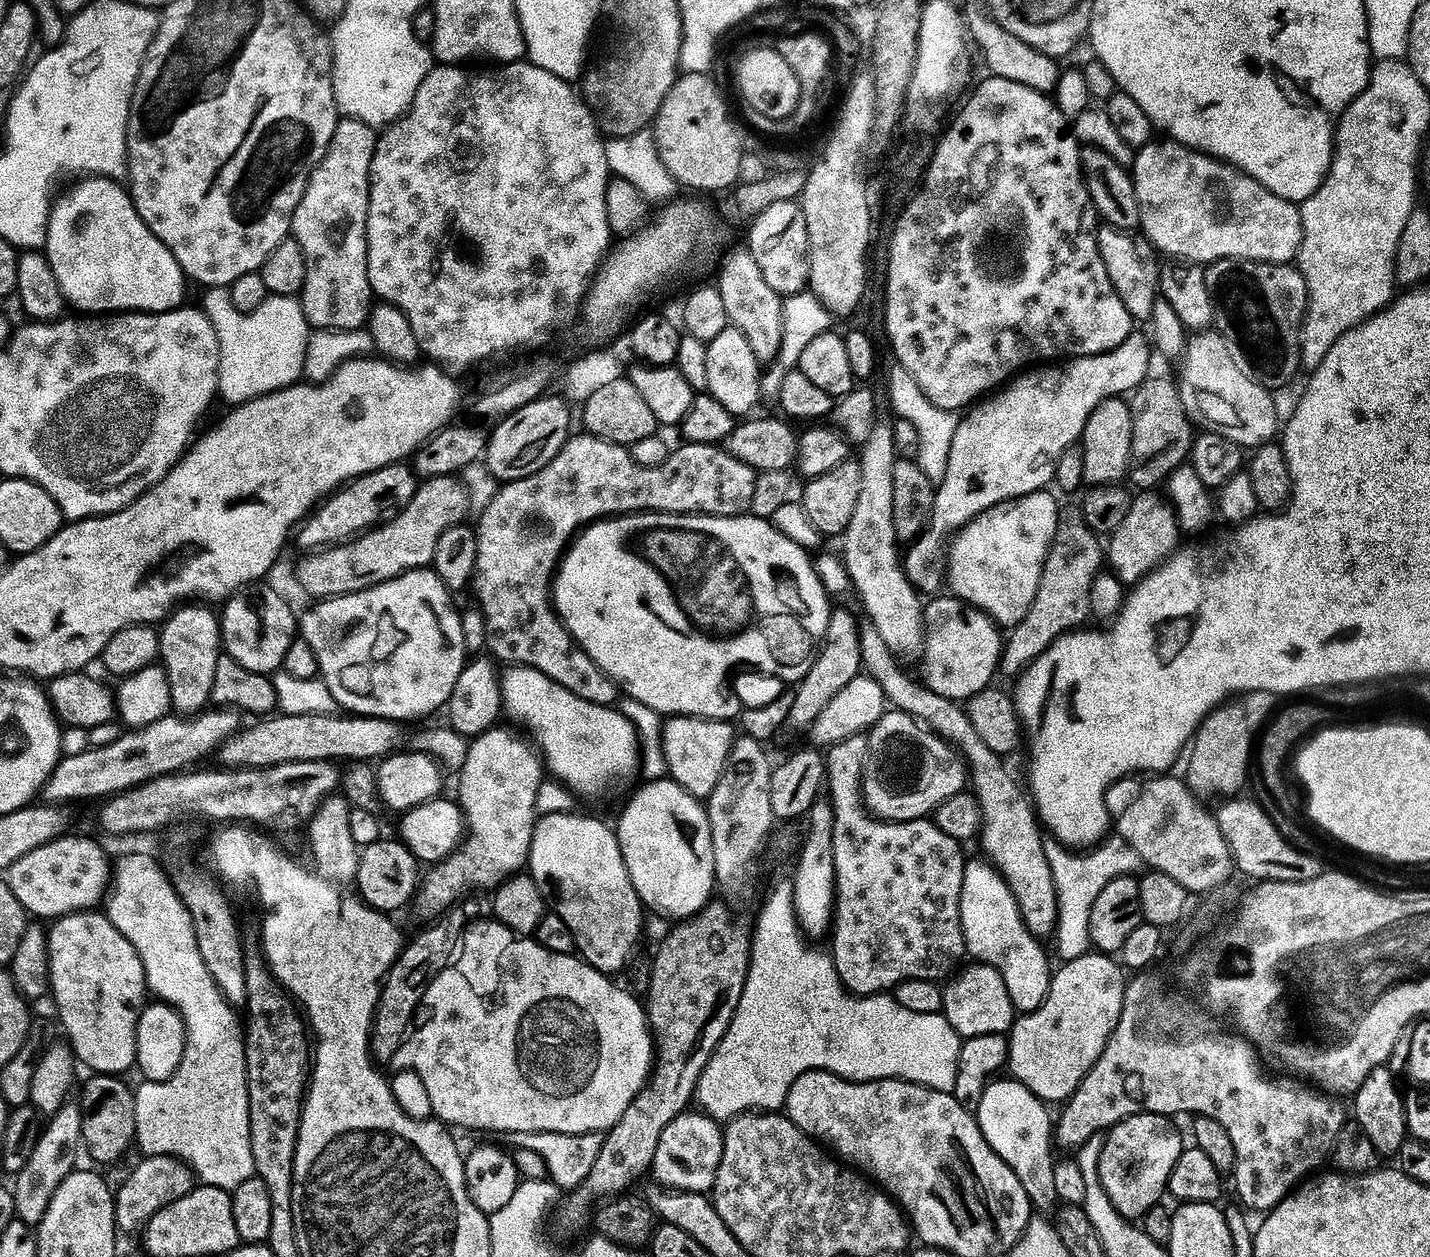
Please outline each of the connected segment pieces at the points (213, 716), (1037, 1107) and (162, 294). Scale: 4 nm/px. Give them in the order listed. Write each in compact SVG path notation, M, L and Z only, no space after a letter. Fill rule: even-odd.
M205 710L191 718L169 714L142 729L125 731L113 745L89 747L88 751L77 756L64 756L44 785L43 799L49 805L72 806L76 804L75 800L111 798L157 780L159 776L183 773L199 765L196 763L211 752L213 755L240 732L239 718L232 710Z
M996 1078L989 1083L981 1094L974 1115L980 1124L981 1132L998 1158L1018 1174L1018 1182L1032 1199L1033 1205L1044 1212L1053 1211L1056 1200L1054 1170L1057 1161L1052 1160L1054 1149L1054 1116L1048 1113L1049 1105L1040 1100L1033 1092L1015 1078L1000 1080Z
M89 175L57 199L48 214L46 263L56 275L61 294L80 314L155 314L174 312L185 303L186 277L170 250L142 222L129 189L106 177Z

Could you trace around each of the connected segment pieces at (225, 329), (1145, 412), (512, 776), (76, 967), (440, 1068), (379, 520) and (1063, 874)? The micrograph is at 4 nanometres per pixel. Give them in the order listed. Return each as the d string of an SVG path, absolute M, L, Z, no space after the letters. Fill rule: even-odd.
M211 288L203 294L202 311L210 318L219 340L220 398L235 406L301 381L312 328L297 297L269 295L258 310L242 312L234 306L229 289Z
M1149 378L1135 393L1134 399L1130 404L1134 413L1130 480L1140 490L1156 490L1189 459L1194 443L1194 424L1188 418L1179 387L1173 381L1171 384L1168 380Z
M492 726L475 737L470 743L467 760L460 769L460 804L466 816L468 836L464 844L444 862L425 875L423 884L414 898L420 917L426 922L442 916L457 905L472 890L495 891L510 876L521 873L528 865L531 852L531 832L536 828L538 819L537 794L546 782L546 766L533 745L529 746L514 732L506 728Z
M60 922L53 923L48 932L48 957L50 958L50 976L52 978L50 996L51 999L56 999L56 1004L60 1007L60 1020L64 1023L64 1032L69 1036L67 1039L70 1041L72 1051L75 1053L75 1059L83 1067L85 1064L86 1067L93 1068L91 1071L96 1074L124 1072L128 1067L131 1069L136 1062L136 1025L140 1023L140 1017L146 1007L144 996L147 997L149 995L148 979L144 973L142 958L138 954L138 950L134 950L134 946L130 946L130 942L117 928L109 927L106 930L64 930L64 926Z
M481 918L468 925L468 931L464 933L463 941L458 949L458 955L455 957L454 963L438 973L432 979L431 986L426 990L426 994L420 1003L420 1011L414 1021L414 1031L409 1035L408 1041L402 1046L402 1050L398 1050L394 1061L395 1067L413 1068L416 1072L400 1072L395 1077L391 1077L392 1093L394 1098L402 1106L402 1110L410 1118L415 1120L431 1120L435 1119L443 1122L445 1125L453 1126L457 1124L460 1128L473 1128L476 1132L503 1132L509 1134L512 1132L528 1131L528 1132L553 1132L554 1134L576 1135L582 1136L588 1133L607 1133L622 1118L622 1114L626 1114L626 1110L630 1110L630 1106L634 1102L634 1098L638 1098L638 1094L644 1091L648 1086L649 1080L652 1078L654 1071L654 1061L656 1060L656 1045L652 1029L648 1023L648 1014L643 1003L640 1004L627 992L624 988L619 988L616 984L611 984L609 977L605 973L599 972L598 969L592 968L579 955L563 956L562 954L554 954L550 950L546 950L534 938L525 938L517 936L514 930L510 930L506 926L502 926L495 918Z
M408 462L391 464L374 474L352 481L328 497L298 528L298 540L304 550L323 550L347 544L361 534L389 521L407 510L420 489L421 477Z
M1112 836L1087 852L1073 852L1056 841L1047 841L1044 853L1054 874L1055 892L1058 894L1059 922L1054 933L1060 960L1067 962L1088 954L1092 948L1091 914L1100 894L1113 880L1125 875L1135 875L1143 862L1137 852L1122 838Z

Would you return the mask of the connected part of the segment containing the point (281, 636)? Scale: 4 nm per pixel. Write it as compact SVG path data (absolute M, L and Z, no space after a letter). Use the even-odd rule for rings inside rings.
M264 587L241 588L231 597L223 605L220 630L223 651L232 656L238 666L246 666L246 670L254 670L254 674L271 677L283 669L286 654L298 639L298 616L274 589Z

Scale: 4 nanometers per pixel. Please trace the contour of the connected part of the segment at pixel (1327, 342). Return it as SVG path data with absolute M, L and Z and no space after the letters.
M1311 196L1309 200L1303 201L1303 203L1299 205L1304 237L1302 238L1302 246L1300 247L1298 267L1300 273L1306 278L1306 286L1308 287L1308 317L1304 320L1302 364L1303 367L1308 370L1319 368L1320 363L1326 358L1326 354L1330 354L1332 347L1334 347L1338 340L1345 336L1347 332L1354 330L1360 324L1364 324L1371 316L1376 316L1378 313L1383 312L1384 309L1392 303L1398 292L1398 285L1396 282L1396 255L1400 249L1402 234L1404 233L1401 228L1392 228L1392 214L1390 214L1390 212L1386 214L1386 210L1382 210L1384 216L1382 216L1382 214L1374 214L1374 210L1372 210L1372 212L1366 212L1366 214L1348 214L1346 218L1344 218L1344 216L1338 216L1338 218L1336 218L1334 212L1330 212L1330 210L1328 210L1328 212L1322 210L1322 206L1320 206L1318 202L1320 202L1318 198L1313 198Z

